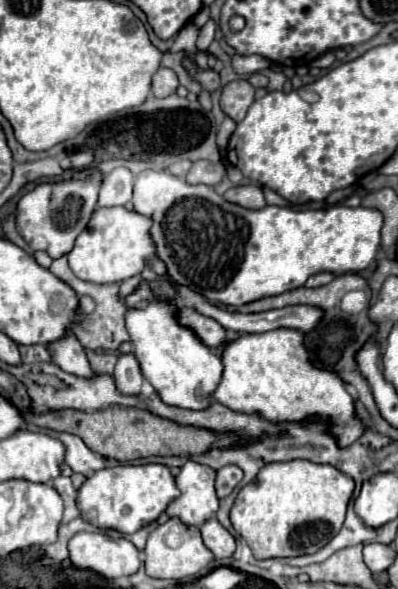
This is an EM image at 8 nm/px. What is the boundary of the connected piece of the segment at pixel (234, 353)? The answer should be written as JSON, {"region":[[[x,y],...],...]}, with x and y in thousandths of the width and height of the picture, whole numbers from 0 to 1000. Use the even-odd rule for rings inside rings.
{"region":[[[693,557],[658,567],[613,567],[558,591],[558,645],[533,679],[593,699],[648,699],[683,716],[749,716],[779,703],[834,713],[834,737],[854,757],[879,757],[915,733],[894,706],[889,679],[849,635],[794,625],[764,587],[764,570],[734,557]]]}

